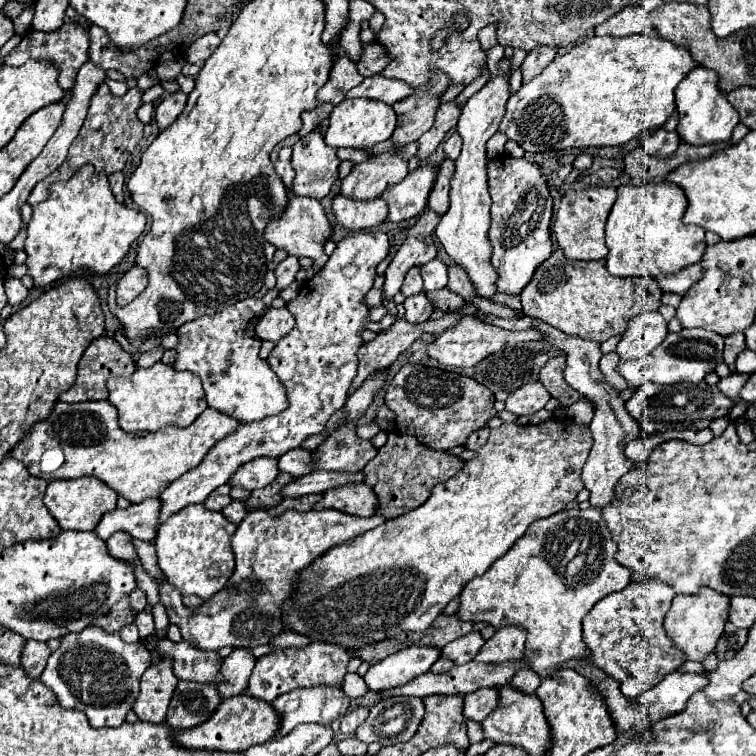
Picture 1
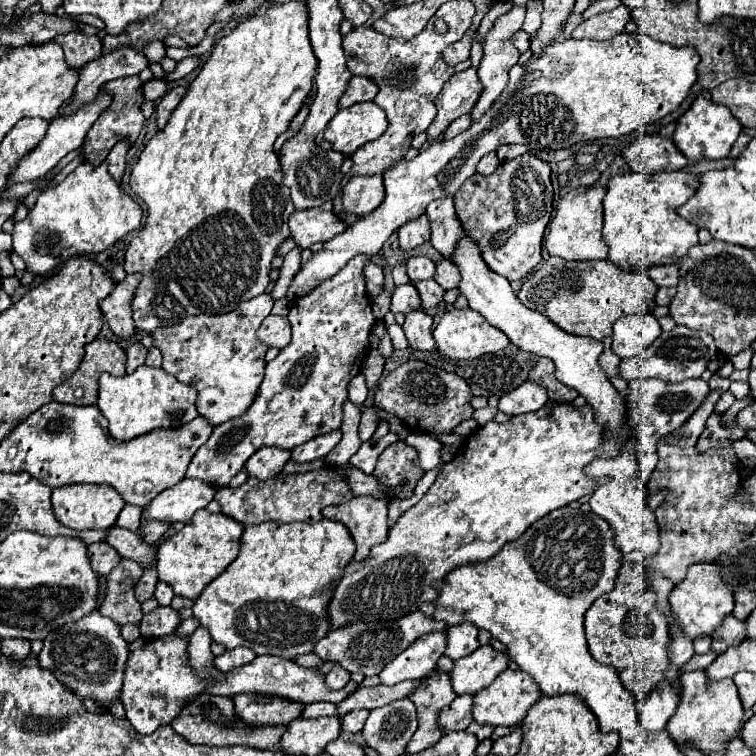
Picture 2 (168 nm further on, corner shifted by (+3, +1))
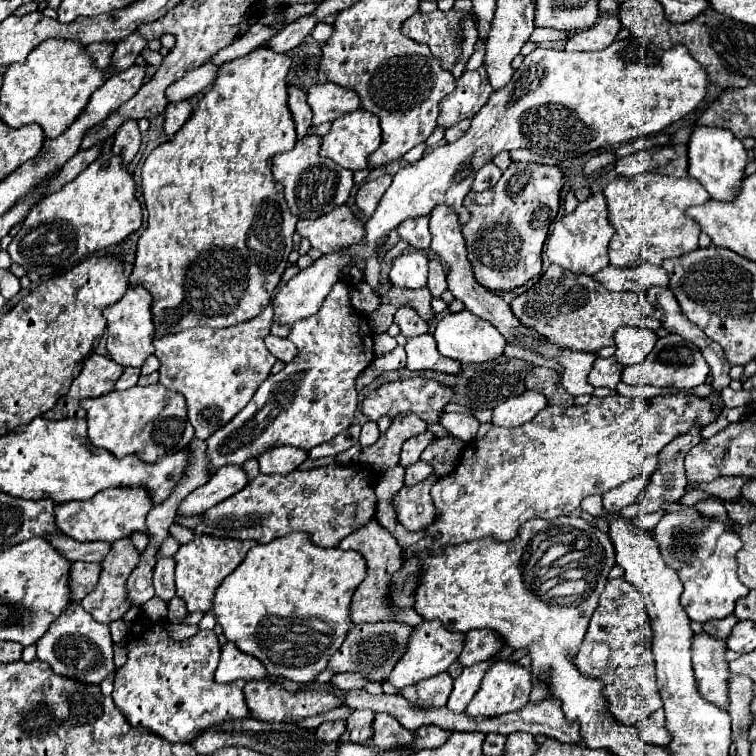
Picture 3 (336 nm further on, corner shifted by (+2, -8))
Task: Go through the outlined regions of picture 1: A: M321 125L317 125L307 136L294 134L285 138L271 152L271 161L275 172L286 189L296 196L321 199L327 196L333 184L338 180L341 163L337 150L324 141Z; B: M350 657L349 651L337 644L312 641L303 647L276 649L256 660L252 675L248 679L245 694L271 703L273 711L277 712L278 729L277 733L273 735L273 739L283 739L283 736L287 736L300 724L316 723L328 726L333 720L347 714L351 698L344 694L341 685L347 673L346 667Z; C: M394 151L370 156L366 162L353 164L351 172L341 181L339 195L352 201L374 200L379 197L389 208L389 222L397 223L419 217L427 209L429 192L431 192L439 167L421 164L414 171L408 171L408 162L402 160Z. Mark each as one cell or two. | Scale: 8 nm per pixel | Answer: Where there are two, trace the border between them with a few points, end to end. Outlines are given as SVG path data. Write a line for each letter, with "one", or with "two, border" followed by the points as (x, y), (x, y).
A: two, border (301, 137), (291, 147), (290, 164), (295, 175), (291, 182), (290, 191)
B: two, border (340, 687), (298, 687), (285, 691), (270, 702)
C: two, border (409, 172), (398, 183), (389, 186), (381, 196)

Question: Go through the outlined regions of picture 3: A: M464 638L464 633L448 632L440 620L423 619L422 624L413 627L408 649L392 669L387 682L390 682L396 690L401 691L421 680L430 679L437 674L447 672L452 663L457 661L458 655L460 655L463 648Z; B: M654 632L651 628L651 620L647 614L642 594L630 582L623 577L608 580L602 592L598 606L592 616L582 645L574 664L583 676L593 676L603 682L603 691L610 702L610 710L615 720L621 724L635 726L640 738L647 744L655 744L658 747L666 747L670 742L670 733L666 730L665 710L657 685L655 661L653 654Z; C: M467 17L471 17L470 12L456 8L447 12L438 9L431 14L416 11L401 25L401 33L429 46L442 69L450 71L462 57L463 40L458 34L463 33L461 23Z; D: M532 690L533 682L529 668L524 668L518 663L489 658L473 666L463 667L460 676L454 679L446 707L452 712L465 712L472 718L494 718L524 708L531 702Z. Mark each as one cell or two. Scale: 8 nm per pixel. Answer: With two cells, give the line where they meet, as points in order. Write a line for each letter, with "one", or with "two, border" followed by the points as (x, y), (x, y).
A: one
B: two, border (662, 709), (658, 708), (644, 716), (634, 725)
C: one
D: two, border (497, 660), (483, 675), (479, 687), (465, 707), (465, 711)

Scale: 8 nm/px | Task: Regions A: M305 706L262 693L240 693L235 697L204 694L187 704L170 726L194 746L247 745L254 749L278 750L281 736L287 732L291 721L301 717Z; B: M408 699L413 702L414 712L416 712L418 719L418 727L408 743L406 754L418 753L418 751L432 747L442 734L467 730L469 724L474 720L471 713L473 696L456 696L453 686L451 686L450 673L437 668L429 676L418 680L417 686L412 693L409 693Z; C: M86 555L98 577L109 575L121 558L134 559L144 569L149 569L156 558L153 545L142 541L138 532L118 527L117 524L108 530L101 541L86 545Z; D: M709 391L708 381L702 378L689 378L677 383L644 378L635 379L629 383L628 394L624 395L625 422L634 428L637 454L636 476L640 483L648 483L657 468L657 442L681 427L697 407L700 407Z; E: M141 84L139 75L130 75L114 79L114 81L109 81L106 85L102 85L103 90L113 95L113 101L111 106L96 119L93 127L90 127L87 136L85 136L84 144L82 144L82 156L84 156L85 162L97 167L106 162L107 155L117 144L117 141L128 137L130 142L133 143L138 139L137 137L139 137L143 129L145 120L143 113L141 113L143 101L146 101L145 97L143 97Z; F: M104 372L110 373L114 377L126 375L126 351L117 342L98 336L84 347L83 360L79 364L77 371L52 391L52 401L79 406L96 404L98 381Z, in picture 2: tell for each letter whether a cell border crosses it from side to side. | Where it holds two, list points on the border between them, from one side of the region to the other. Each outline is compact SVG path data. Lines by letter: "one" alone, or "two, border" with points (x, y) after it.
A: two, border (232, 697), (234, 711), (246, 722), (261, 724), (281, 723), (287, 726)
B: two, border (456, 697), (437, 713), (437, 727), (442, 733)
C: two, border (102, 540), (113, 548), (122, 557)
D: one
E: one
F: one

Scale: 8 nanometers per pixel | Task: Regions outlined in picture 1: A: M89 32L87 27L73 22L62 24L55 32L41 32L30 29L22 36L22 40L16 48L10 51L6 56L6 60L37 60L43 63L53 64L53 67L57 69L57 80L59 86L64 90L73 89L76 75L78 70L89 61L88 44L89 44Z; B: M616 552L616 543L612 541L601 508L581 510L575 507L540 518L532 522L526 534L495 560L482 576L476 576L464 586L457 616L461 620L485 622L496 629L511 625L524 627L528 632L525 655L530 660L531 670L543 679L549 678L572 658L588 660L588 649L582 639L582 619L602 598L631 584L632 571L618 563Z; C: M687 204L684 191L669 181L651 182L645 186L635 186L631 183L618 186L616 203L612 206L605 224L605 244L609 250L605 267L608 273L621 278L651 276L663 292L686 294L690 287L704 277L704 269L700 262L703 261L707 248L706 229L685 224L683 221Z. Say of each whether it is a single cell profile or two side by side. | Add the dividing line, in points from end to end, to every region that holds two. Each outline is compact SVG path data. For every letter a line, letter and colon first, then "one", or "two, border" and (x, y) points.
A: one
B: one
C: two, border (699, 263), (692, 263), (689, 266), (682, 267), (674, 274), (661, 274), (654, 278)

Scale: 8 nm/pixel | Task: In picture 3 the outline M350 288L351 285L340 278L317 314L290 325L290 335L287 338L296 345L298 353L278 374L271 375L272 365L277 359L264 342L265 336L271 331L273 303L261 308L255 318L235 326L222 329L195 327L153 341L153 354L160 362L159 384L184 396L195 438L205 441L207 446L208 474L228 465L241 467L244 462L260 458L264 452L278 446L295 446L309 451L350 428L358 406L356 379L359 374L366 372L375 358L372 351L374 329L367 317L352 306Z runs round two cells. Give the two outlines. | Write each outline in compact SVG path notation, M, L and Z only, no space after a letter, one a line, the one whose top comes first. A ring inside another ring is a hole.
M340 278L331 288L317 314L290 325L290 335L287 338L296 345L297 356L286 363L278 374L268 375L248 405L240 410L233 420L205 440L208 474L213 474L219 468L228 465L241 467L244 462L260 458L264 452L278 446L295 446L309 451L350 428L358 406L359 390L356 389L356 379L359 374L366 372L375 358L372 351L374 329L371 328L367 317L352 306L350 288L351 285Z
M271 303L261 308L255 318L235 326L222 329L195 327L153 341L153 354L160 362L159 384L184 396L195 438L205 441L233 420L271 375L277 359L266 348L264 338L270 334L273 318Z

